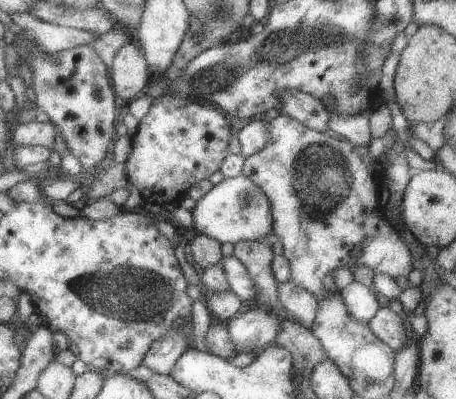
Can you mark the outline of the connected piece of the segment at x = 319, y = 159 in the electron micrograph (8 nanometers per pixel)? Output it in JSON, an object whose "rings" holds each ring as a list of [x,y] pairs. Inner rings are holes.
{"rings":[[[284,113],[269,123],[272,135],[270,145],[247,158],[244,174],[258,183],[273,203],[274,235],[283,243],[284,255],[292,263],[294,277],[291,281],[296,281],[323,299],[334,291],[340,291],[336,271],[342,267],[355,271],[360,266],[366,266],[372,267],[376,274],[384,273],[394,279],[408,278],[413,270],[413,252],[384,217],[384,209],[378,203],[379,177],[372,171],[376,160],[370,155],[370,147],[360,147],[333,132],[316,131]],[[358,247],[362,249],[362,255],[356,256],[354,251]]]}

